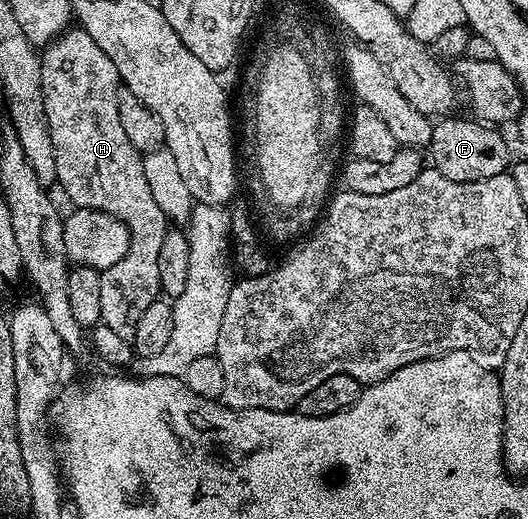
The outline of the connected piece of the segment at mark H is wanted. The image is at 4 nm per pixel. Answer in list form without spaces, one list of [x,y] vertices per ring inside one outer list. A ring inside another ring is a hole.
[[[79,25],[70,26],[62,35],[57,36],[40,52],[41,84],[43,85],[43,109],[47,113],[47,129],[51,133],[51,145],[55,145],[55,169],[57,183],[65,190],[67,198],[73,202],[74,208],[86,207],[96,211],[106,211],[113,215],[129,230],[129,248],[121,261],[115,261],[107,270],[101,272],[99,281],[99,305],[101,306],[101,322],[125,339],[132,340],[135,325],[139,317],[143,317],[143,309],[151,305],[162,294],[161,270],[159,269],[159,248],[163,246],[163,237],[167,230],[167,220],[163,209],[155,202],[151,193],[151,185],[147,185],[147,176],[143,174],[143,155],[131,145],[119,121],[119,101],[117,88],[119,80],[117,70],[91,41],[91,33],[87,33]]]

